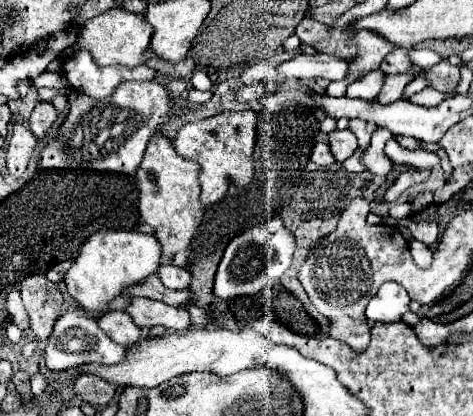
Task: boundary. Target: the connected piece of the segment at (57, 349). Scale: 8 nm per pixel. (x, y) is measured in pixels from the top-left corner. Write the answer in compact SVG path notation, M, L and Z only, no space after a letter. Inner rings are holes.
M71 309L65 311L61 319L57 319L57 327L53 329L47 347L45 347L45 365L53 373L63 373L65 369L77 369L81 365L117 365L125 361L125 345L111 341L97 325L95 319L85 317L81 311Z

